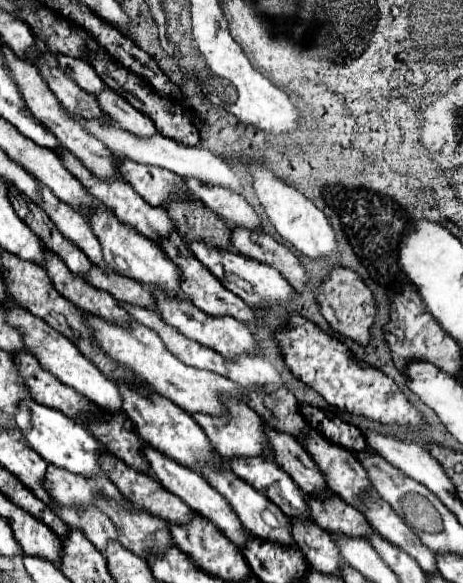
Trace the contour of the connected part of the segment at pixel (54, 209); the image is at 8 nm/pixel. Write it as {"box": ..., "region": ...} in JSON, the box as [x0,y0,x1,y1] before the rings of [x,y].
{"box":[39,185,107,269],"region":[[[39,185],[39,187],[41,187],[41,195],[43,195],[45,213],[55,223],[55,227],[61,231],[61,235],[67,237],[71,243],[75,243],[91,259],[93,265],[107,269],[107,265],[103,261],[101,245],[97,241],[97,237],[93,235],[93,231],[89,229],[85,215],[81,215],[79,211],[73,211],[73,207],[69,207],[67,203],[61,203],[61,199],[57,199],[49,191],[49,187],[43,187],[43,185]]]}

